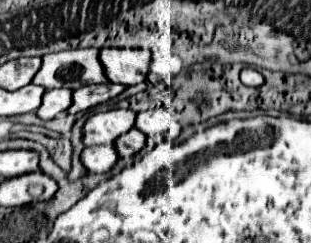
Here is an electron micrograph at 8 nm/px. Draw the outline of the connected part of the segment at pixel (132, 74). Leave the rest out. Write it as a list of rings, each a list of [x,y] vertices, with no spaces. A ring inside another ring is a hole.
[[[103,47],[99,51],[99,59],[101,65],[105,65],[107,79],[111,79],[111,83],[121,83],[127,87],[145,81],[149,71],[149,57],[151,53],[147,49]]]

